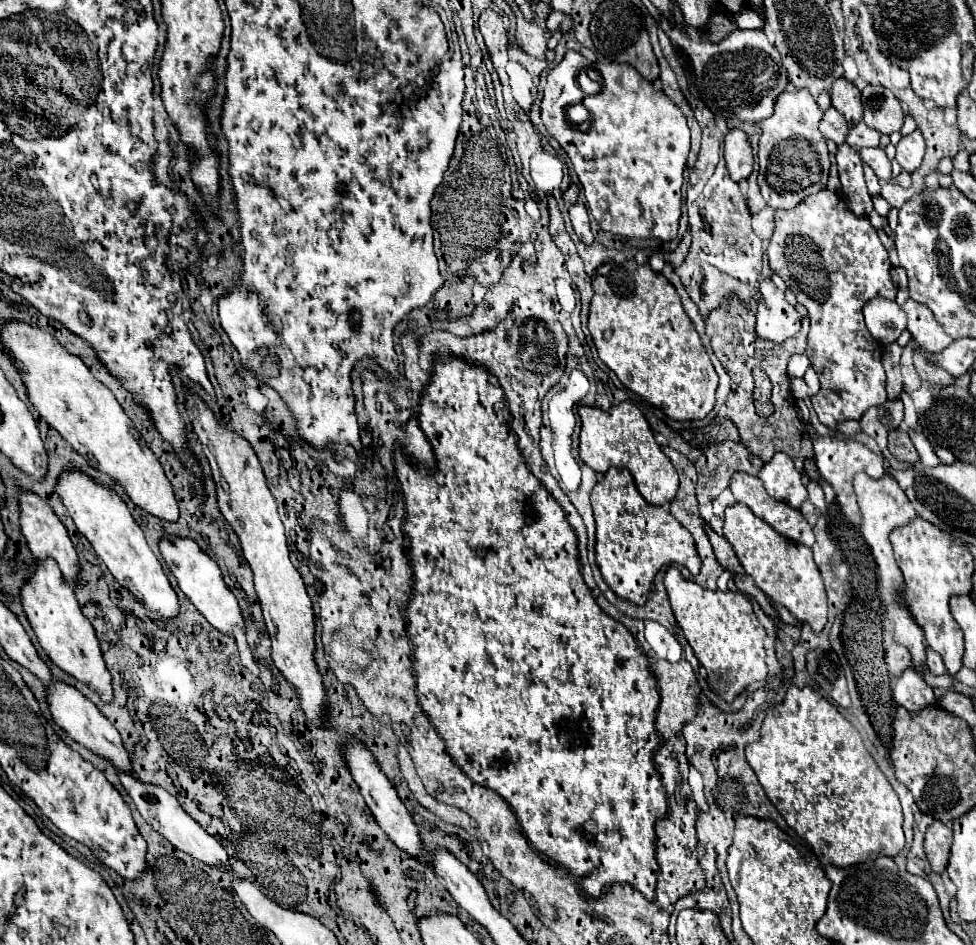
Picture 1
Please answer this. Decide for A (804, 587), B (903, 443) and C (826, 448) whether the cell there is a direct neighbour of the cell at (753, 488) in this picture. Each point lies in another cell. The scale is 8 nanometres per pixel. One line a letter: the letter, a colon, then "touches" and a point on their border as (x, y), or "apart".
A: touches (770, 525)
B: apart
C: apart

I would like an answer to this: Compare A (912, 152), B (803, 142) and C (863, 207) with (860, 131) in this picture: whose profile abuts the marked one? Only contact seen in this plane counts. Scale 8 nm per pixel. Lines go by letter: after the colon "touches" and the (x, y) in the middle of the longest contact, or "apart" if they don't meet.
A: apart
B: apart
C: touches (851, 146)

